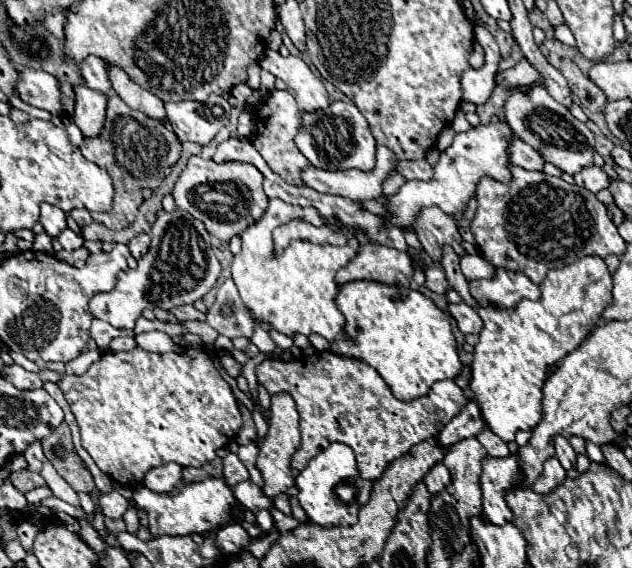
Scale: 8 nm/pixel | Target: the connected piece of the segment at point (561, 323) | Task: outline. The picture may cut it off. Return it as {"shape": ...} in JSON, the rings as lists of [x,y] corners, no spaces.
{"shape":[[[444,246],[440,264],[446,270],[450,286],[484,320],[480,342],[474,346],[472,354],[468,388],[474,392],[474,400],[480,406],[488,430],[504,442],[512,442],[518,430],[530,432],[540,422],[546,368],[576,350],[588,336],[602,310],[612,302],[612,276],[602,258],[586,256],[566,268],[550,270],[540,284],[540,300],[522,300],[514,308],[498,310],[476,304],[468,290],[468,282],[460,272],[460,258],[450,246]]]}

